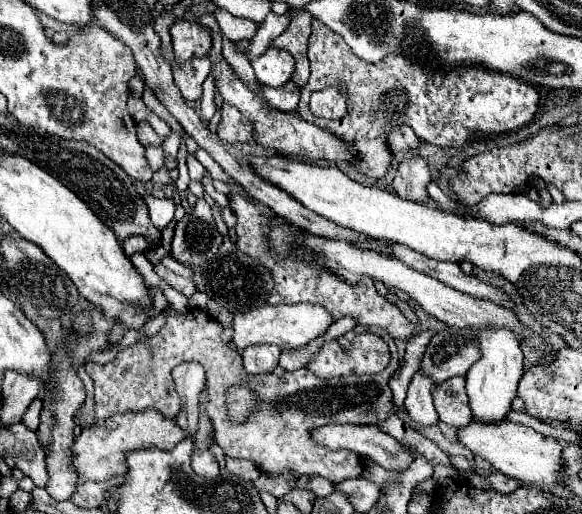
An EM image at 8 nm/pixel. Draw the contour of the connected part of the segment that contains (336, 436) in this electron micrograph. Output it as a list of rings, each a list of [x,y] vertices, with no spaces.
[[[325,425],[311,431],[311,437],[315,439],[315,443],[325,445],[329,449],[351,449],[387,471],[399,471],[411,465],[411,455],[407,455],[407,447],[389,433],[381,431],[377,425]]]

